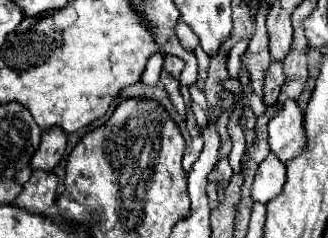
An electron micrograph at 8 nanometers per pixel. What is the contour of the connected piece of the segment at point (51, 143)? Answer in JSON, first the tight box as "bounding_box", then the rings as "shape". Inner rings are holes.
{"bounding_box":[31,128,67,170],"shape":[[[49,128],[41,136],[41,144],[31,160],[31,168],[35,170],[53,170],[67,146],[67,134],[63,128]]]}

